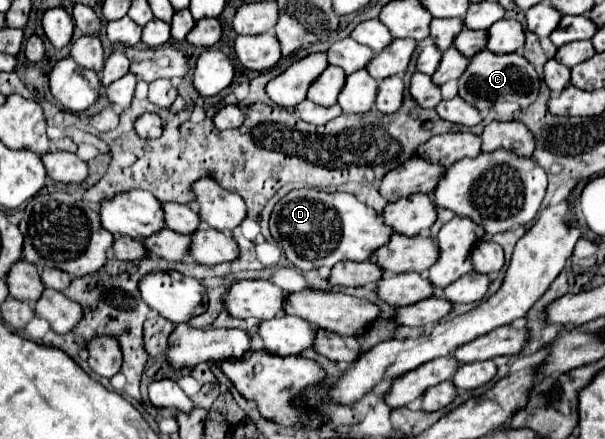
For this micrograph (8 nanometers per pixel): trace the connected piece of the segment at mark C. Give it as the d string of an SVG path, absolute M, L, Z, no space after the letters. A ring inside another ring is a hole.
M483 50L471 58L469 68L459 78L459 96L465 102L473 104L483 114L487 114L495 102L503 102L503 100L517 102L521 108L527 108L537 100L539 88L541 88L541 76L535 72L531 62L519 52L495 54L495 52Z

